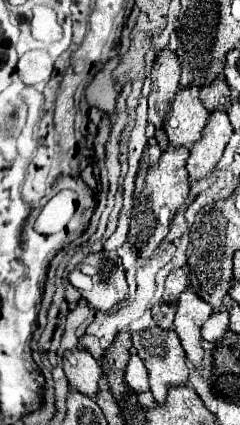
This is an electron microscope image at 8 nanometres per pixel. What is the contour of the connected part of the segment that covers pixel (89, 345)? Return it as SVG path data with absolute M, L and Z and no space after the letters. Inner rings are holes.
M84 334L82 338L80 338L80 346L86 350L86 352L90 352L96 360L102 360L102 346L100 346L100 342L98 342L98 338L96 336L88 336L88 334Z

